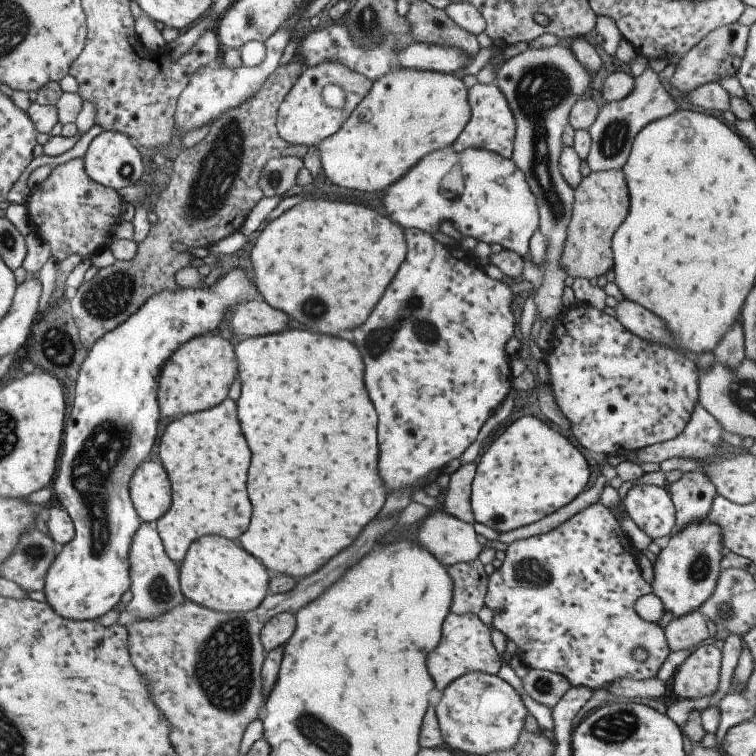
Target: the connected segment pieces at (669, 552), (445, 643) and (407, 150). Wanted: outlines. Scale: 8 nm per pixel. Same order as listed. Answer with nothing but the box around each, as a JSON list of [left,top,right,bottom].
[[650,517,723,618],[425,612,501,690],[317,63,470,192]]

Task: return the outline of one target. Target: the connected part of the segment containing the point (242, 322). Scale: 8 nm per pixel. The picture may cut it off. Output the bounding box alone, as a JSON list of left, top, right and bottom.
[227,300,289,336]

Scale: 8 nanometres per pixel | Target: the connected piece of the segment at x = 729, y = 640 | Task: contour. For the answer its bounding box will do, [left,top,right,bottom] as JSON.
[709,635,743,706]

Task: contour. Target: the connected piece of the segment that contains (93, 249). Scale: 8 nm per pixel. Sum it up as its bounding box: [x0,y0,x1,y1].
[25,158,122,261]

